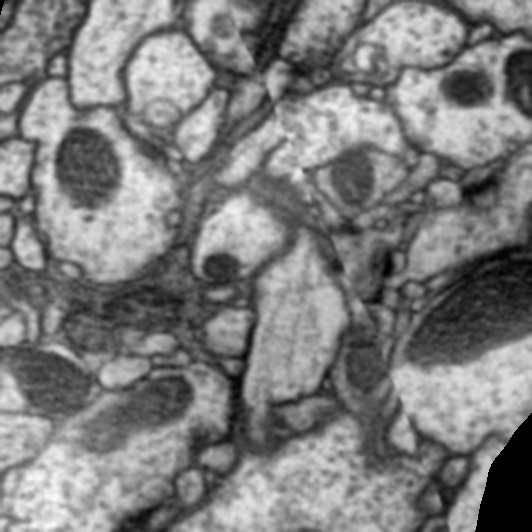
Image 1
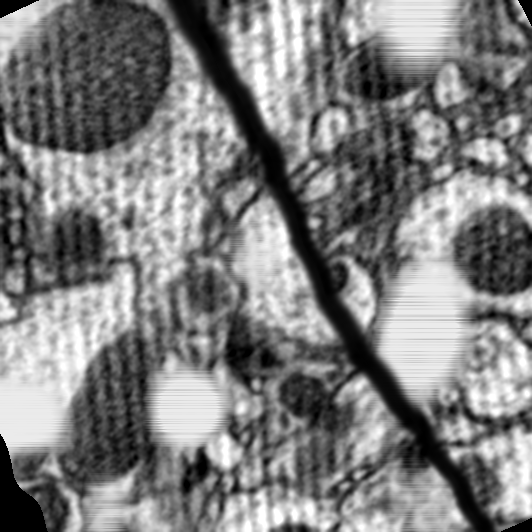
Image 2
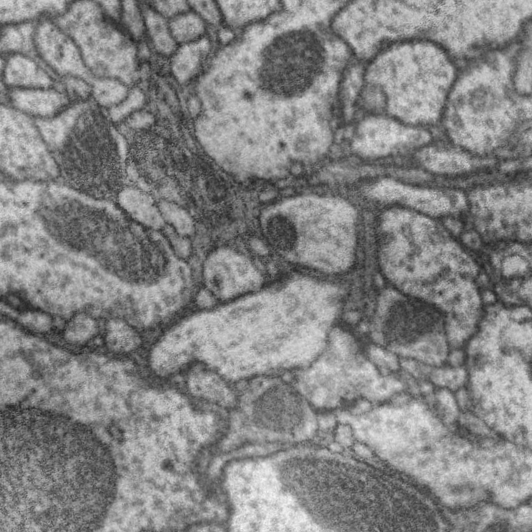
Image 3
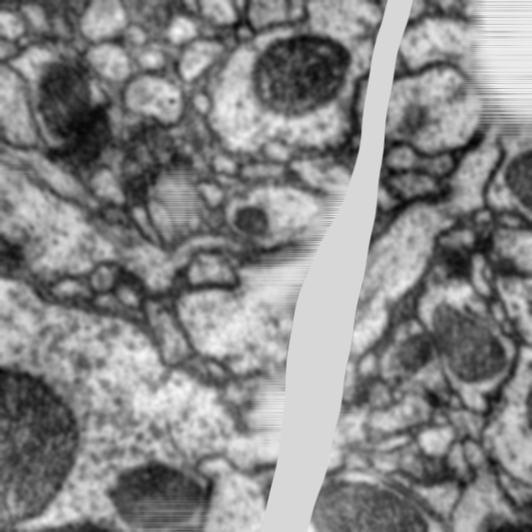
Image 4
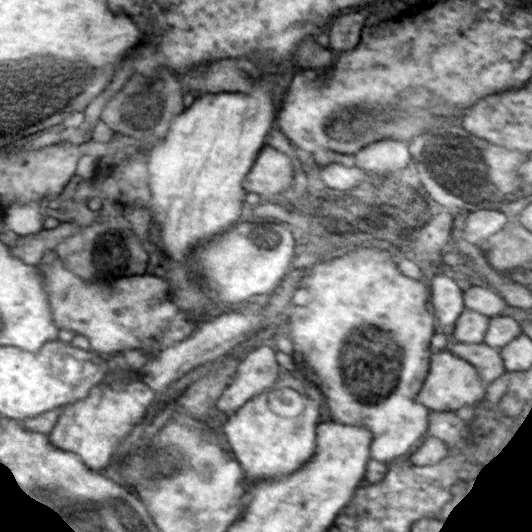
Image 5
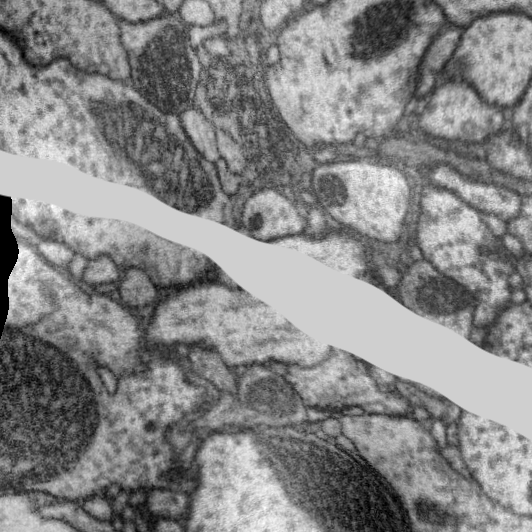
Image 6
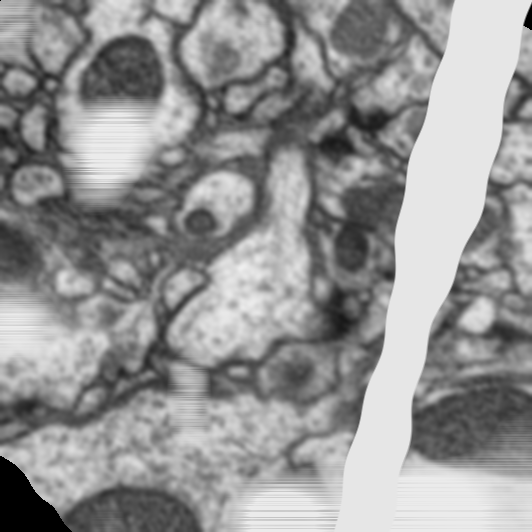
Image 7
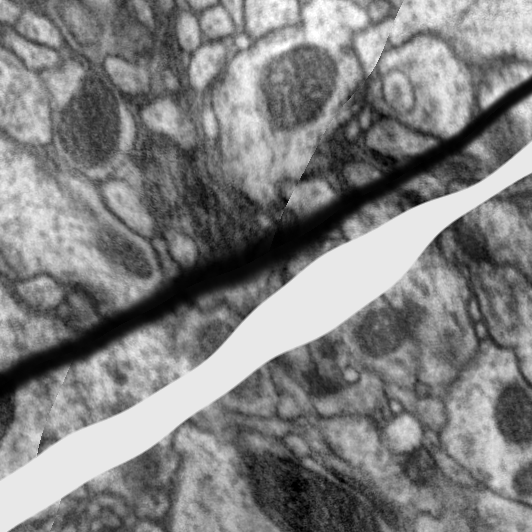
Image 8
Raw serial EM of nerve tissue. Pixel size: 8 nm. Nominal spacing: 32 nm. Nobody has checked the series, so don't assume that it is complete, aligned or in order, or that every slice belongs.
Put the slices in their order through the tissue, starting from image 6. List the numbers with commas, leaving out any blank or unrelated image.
6, 3, 1, 5, 8, 2, 7, 4

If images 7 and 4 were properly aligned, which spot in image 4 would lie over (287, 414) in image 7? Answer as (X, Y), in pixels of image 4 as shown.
(221, 428)

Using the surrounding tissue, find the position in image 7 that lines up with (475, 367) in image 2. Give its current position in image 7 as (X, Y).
(236, 57)

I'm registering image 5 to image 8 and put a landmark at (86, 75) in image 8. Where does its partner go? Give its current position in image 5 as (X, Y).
(502, 192)

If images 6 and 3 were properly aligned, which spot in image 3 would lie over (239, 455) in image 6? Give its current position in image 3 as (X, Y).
(259, 481)

